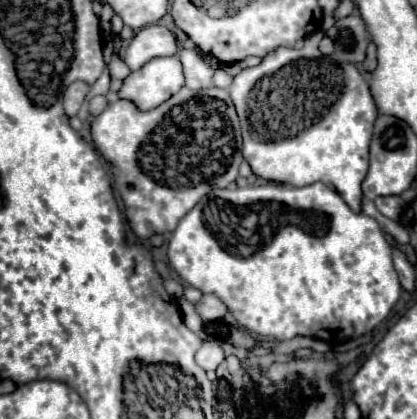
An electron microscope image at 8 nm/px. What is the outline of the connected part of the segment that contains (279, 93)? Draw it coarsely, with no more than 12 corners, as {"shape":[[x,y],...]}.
{"shape":[[278,47],[230,97],[268,181],[360,213],[378,109],[350,63]]}

